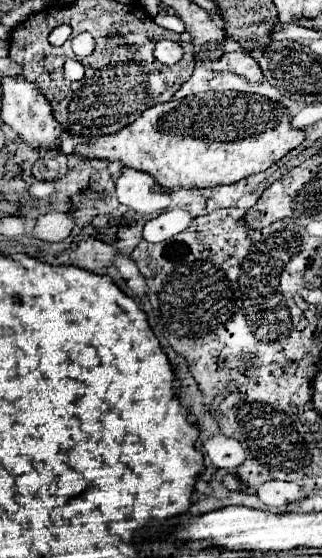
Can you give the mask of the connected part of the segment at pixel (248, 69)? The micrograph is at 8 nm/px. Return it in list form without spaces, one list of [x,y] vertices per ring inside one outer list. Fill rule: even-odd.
[[[235,50],[229,54],[223,54],[219,60],[211,62],[211,70],[217,72],[235,72],[239,76],[245,76],[251,84],[259,84],[263,78],[263,72],[259,64],[245,52],[245,50]]]

